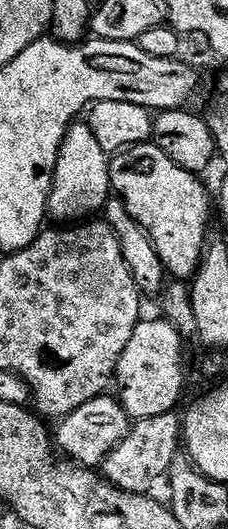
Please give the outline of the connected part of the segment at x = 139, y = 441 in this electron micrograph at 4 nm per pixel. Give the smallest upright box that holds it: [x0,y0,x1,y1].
[103,411,183,494]

